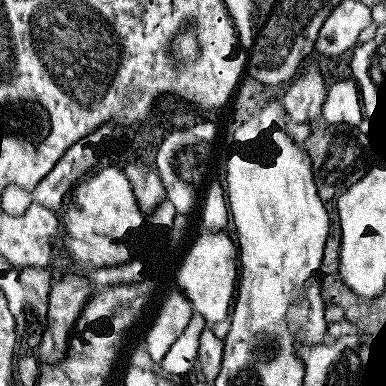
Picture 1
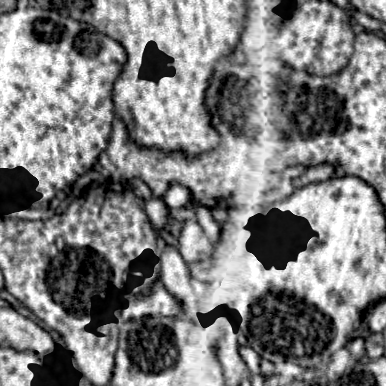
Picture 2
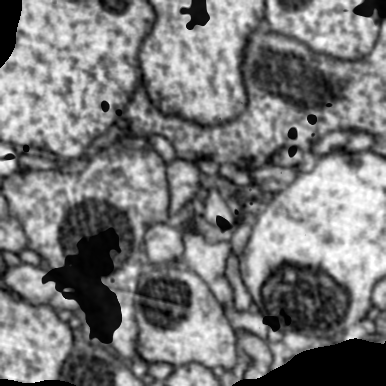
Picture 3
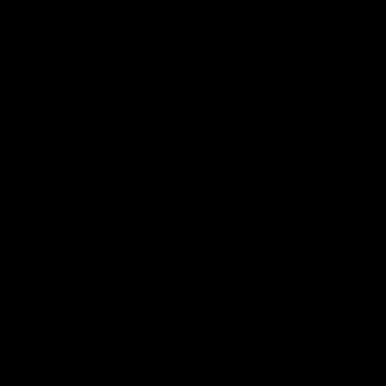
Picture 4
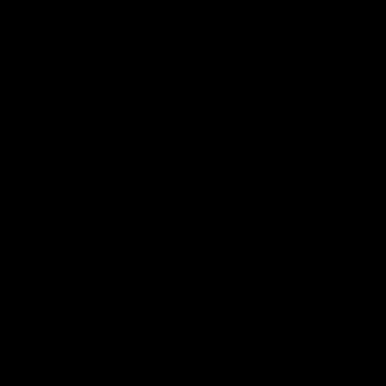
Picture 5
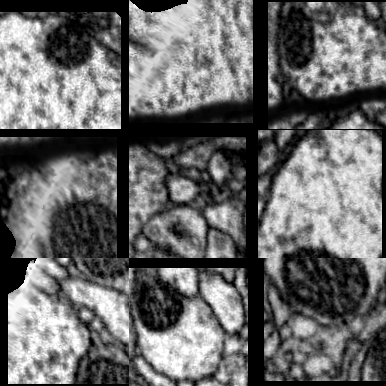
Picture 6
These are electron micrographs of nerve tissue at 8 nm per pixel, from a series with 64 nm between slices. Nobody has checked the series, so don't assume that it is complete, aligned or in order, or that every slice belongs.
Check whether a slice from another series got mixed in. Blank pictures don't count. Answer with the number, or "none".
1

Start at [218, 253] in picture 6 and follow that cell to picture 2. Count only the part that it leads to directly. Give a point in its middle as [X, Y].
[195, 246]

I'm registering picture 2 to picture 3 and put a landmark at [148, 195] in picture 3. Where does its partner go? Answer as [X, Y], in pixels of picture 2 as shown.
[128, 237]

